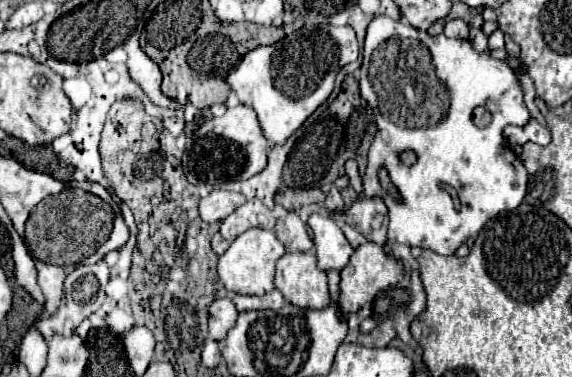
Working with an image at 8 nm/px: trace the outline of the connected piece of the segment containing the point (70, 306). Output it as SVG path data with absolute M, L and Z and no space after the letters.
M99 260L97 264L91 264L91 266L85 266L85 264L79 264L75 266L73 272L67 274L65 278L65 290L63 290L63 298L61 298L61 306L55 310L55 314L47 316L47 318L37 318L29 328L31 330L37 330L45 340L49 340L53 334L63 334L63 336L71 336L73 330L89 316L93 314L103 298L105 298L105 290L101 290L109 280L109 266L105 260Z

